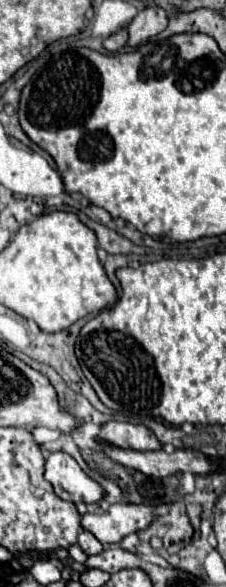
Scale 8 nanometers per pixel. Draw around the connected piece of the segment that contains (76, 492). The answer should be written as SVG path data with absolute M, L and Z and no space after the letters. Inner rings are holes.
M51 451L47 455L45 479L51 481L59 497L73 503L99 503L103 497L103 489L89 475L83 473L83 469L71 455L63 451Z

